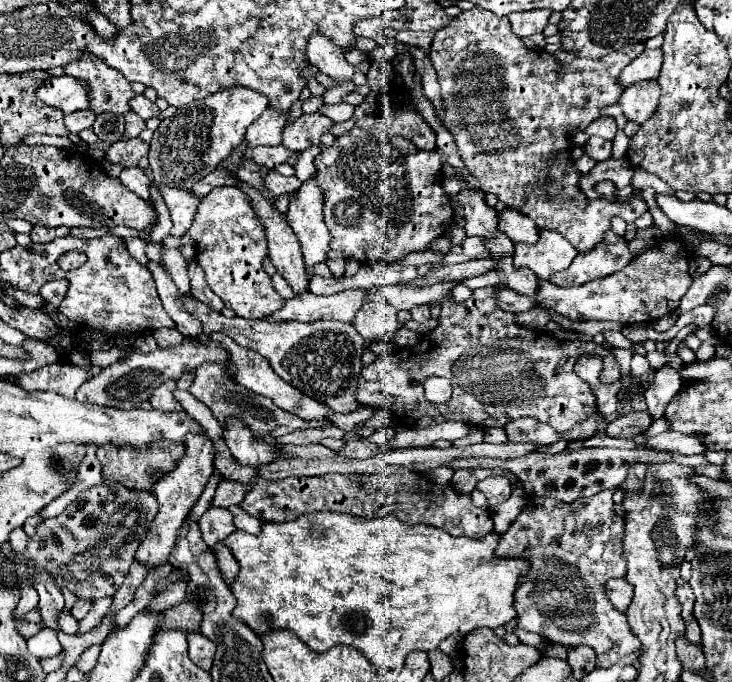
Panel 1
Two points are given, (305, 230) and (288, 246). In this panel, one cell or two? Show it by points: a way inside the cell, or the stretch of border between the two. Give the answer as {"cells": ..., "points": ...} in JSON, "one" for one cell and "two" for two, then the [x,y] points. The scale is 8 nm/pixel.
{"cells":"two","points":[[285,215],[296,238],[300,241],[305,271],[307,272],[307,281],[309,281]]}

